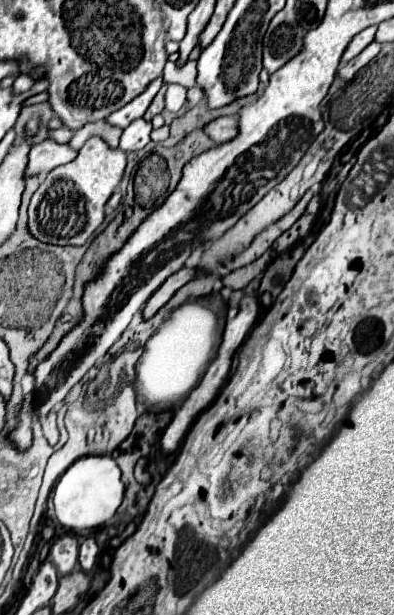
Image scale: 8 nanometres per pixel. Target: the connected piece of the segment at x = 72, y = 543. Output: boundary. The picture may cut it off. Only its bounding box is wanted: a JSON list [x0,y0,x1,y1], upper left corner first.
[49,532,79,576]

